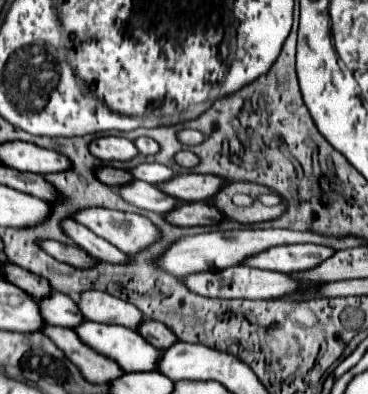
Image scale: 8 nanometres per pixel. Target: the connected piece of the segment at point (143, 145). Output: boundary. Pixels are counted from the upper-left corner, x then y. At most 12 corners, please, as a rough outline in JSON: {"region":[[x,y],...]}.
{"region":[[137,138],[133,144],[143,156],[159,152],[151,138]]}

